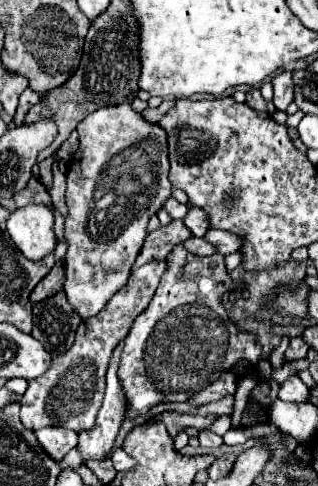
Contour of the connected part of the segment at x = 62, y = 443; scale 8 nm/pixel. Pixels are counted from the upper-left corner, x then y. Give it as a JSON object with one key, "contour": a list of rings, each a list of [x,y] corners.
{"contour":[[[41,428],[35,436],[43,452],[49,452],[53,460],[61,460],[73,446],[77,446],[77,432],[67,428]]]}

